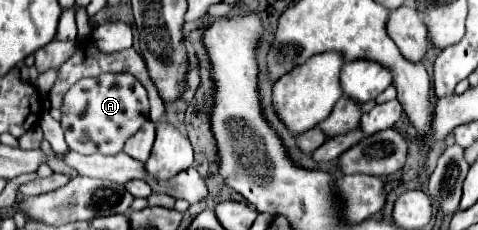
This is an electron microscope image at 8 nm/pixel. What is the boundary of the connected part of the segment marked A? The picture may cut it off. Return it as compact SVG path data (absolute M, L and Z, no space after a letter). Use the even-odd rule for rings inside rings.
M100 74L72 84L64 94L60 112L60 124L70 150L114 156L122 152L124 142L148 120L148 96L144 86L132 74Z

